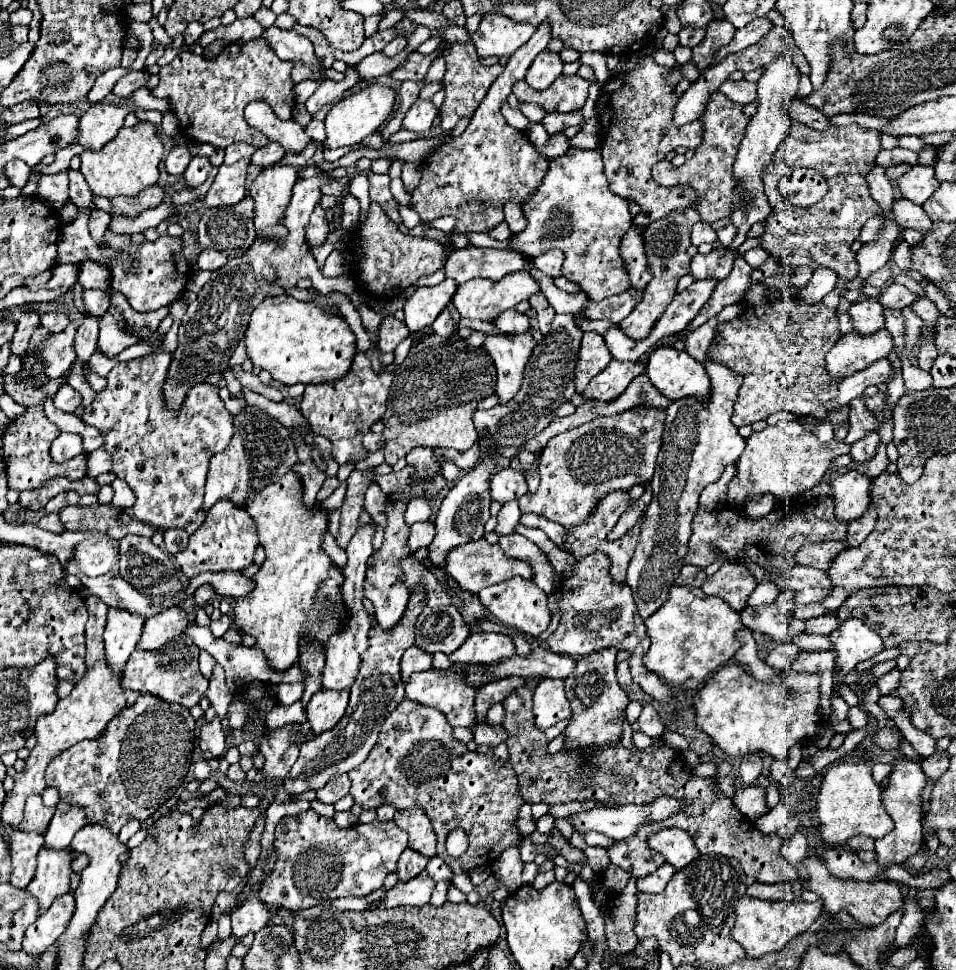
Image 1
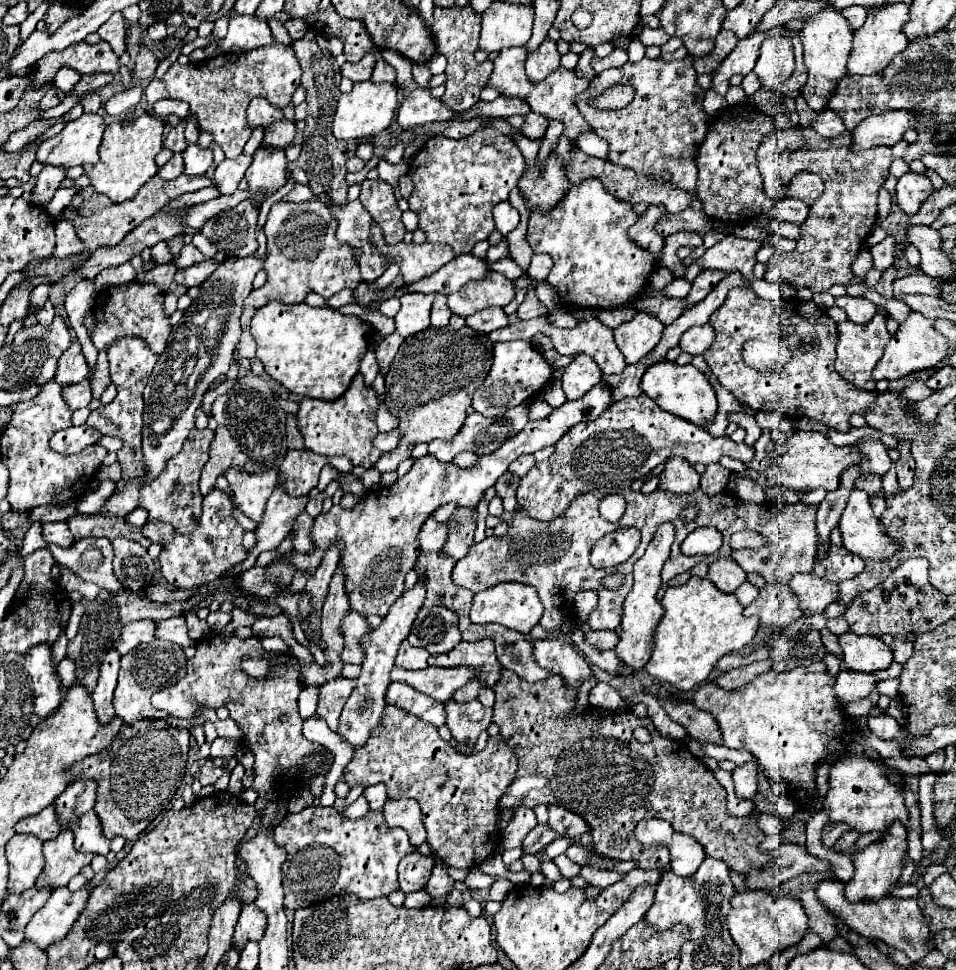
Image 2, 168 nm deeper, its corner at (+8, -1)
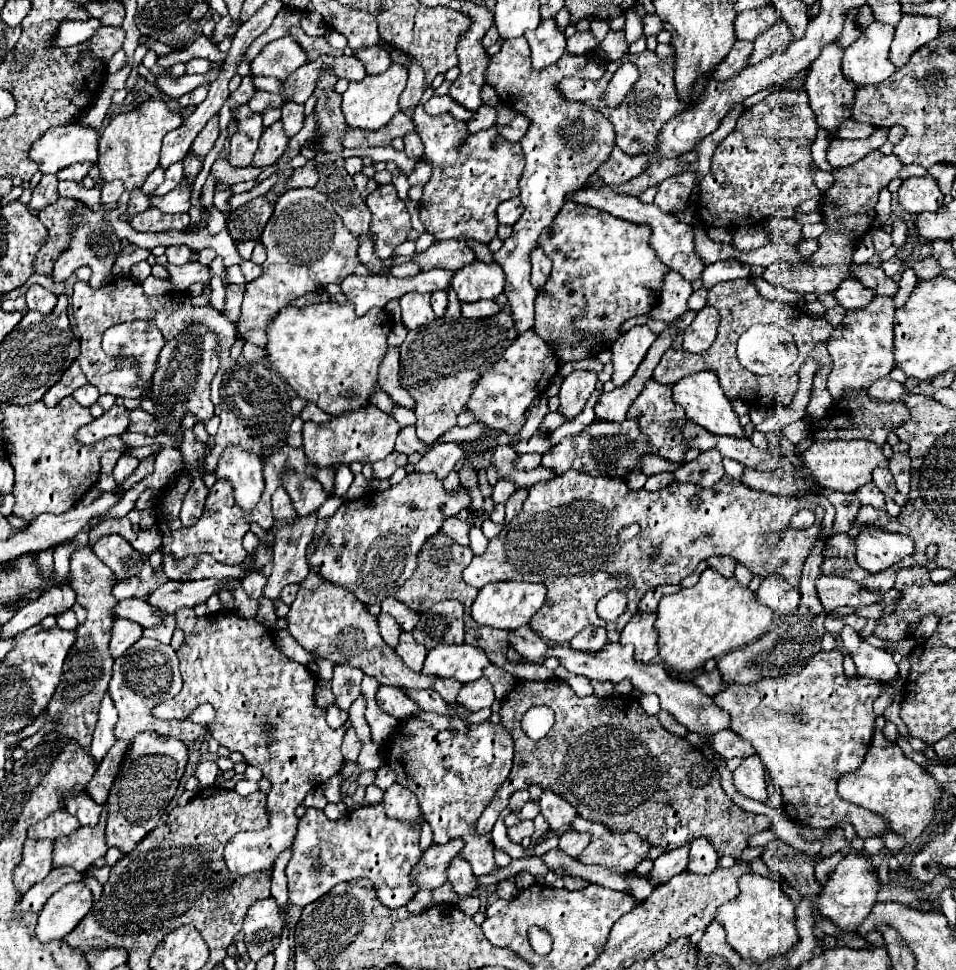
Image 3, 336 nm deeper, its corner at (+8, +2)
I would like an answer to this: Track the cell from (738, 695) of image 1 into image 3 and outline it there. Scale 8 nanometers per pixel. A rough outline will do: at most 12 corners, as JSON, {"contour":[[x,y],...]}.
{"contour":[[821,650],[795,676],[713,700],[755,746],[791,820],[887,826],[841,800],[883,684]]}

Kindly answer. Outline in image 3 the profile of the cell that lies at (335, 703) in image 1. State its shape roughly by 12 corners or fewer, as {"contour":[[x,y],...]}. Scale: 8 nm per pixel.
{"contour":[[335,666],[335,706],[347,710],[361,696],[363,672]]}

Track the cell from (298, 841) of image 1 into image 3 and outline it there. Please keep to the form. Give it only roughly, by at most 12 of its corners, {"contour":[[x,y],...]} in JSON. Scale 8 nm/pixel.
{"contour":[[383,804],[307,808],[285,868],[305,908],[369,878],[387,908],[415,896],[419,830]]}

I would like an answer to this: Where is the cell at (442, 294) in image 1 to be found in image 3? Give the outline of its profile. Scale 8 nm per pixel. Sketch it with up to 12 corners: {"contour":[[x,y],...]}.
{"contour":[[429,294],[399,298],[403,324],[419,328],[435,320]]}

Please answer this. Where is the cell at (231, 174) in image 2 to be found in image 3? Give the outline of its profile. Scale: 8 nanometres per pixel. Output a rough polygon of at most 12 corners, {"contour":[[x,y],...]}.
{"contour":[[241,106],[233,116],[229,162],[249,166],[263,132],[261,114]]}

